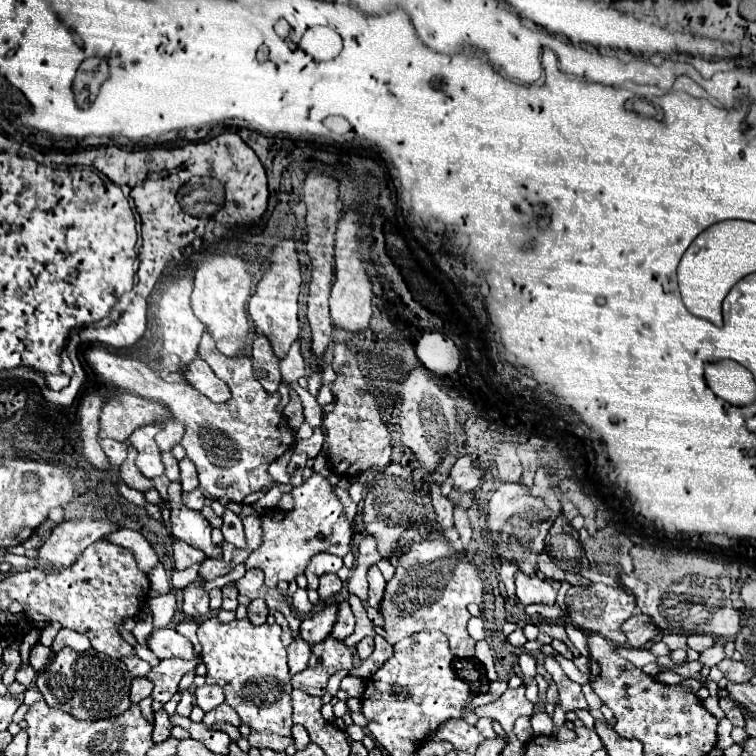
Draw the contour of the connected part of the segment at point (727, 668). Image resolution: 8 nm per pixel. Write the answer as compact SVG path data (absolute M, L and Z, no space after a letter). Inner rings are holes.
M725 658L721 664L719 664L719 670L725 674L725 678L729 678L731 682L747 682L755 676L755 672L751 668L747 668L743 662L735 662L735 660L729 660Z

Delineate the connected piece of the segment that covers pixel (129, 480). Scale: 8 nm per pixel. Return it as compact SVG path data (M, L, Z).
M127 446L127 458L125 458L125 462L119 466L119 476L123 478L123 482L125 482L129 488L145 492L145 490L149 490L149 488L153 486L153 482L147 480L145 476L141 476L139 468L135 466L135 456L137 456L137 450L135 450L133 446Z

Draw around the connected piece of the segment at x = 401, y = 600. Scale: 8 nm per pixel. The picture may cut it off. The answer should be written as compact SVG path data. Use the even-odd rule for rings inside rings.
M443 538L417 542L397 560L395 574L387 582L381 606L377 608L385 620L385 640L395 646L415 632L441 630L449 638L451 652L457 658L473 658L475 640L467 634L467 622L471 618L467 604L483 602L483 594L485 586L477 566L463 552L457 552L451 542Z

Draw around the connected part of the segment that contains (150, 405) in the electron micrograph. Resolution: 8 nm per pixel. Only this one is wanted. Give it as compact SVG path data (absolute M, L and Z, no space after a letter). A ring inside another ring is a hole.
M115 394L103 404L101 410L101 430L99 438L113 438L117 442L125 442L133 430L153 422L165 420L169 412L165 406L149 400L141 400L135 394Z

